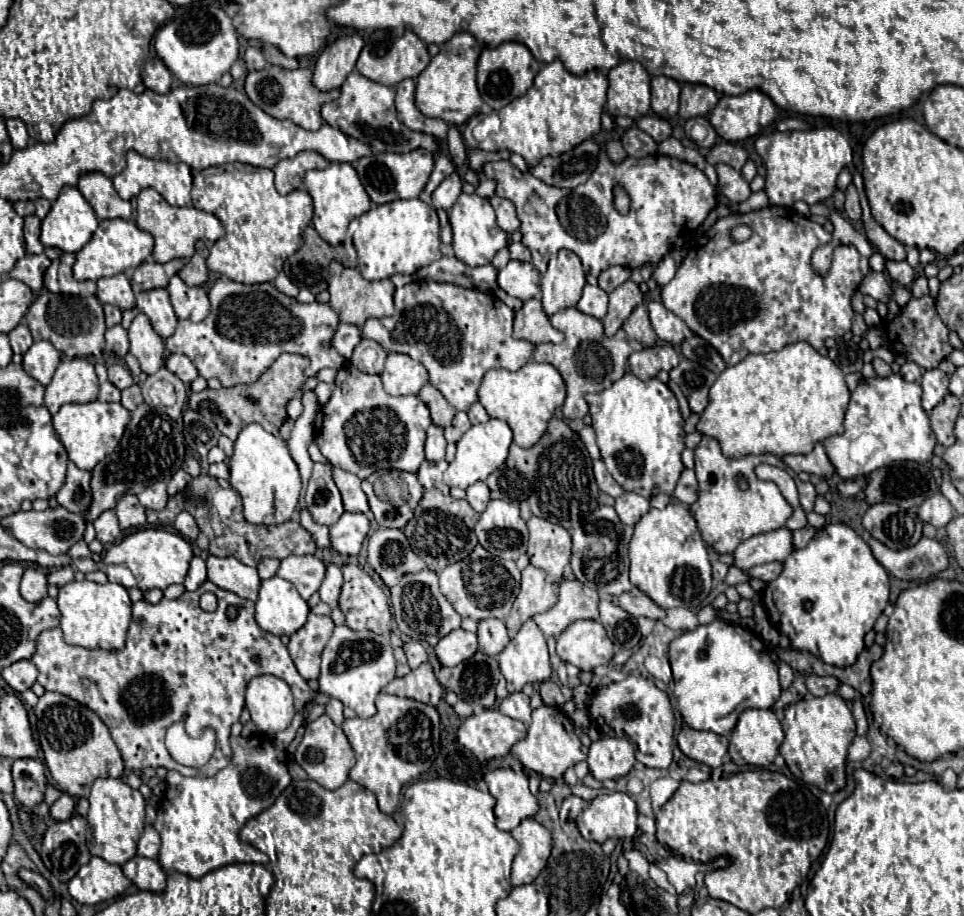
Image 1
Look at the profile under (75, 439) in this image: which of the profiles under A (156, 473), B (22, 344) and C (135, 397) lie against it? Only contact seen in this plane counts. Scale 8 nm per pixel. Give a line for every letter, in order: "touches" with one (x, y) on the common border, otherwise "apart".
A: touches (117, 445)
B: apart
C: touches (125, 407)

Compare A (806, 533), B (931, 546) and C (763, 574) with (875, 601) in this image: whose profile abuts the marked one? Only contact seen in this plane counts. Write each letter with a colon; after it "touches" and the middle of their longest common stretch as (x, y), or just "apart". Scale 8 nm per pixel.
A: touches (807, 543)
B: touches (876, 558)
C: touches (778, 574)

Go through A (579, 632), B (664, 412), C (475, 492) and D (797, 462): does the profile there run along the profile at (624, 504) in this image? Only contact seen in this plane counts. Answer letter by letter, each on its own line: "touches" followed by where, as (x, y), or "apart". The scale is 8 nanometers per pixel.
A: apart
B: touches (638, 493)
C: apart
D: apart

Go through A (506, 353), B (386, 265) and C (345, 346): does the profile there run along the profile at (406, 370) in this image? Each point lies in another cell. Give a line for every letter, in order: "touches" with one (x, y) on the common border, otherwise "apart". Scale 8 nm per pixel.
A: touches (415, 360)
B: apart
C: apart

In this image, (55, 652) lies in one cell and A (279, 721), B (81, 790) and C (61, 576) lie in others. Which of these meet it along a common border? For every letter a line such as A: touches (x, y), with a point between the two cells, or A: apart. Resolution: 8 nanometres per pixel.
A: touches (276, 677)
B: touches (96, 715)
C: apart

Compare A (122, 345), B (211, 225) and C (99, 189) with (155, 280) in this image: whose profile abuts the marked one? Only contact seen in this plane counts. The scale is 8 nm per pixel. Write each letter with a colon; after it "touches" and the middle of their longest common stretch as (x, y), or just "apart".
A: apart
B: touches (168, 260)
C: apart

